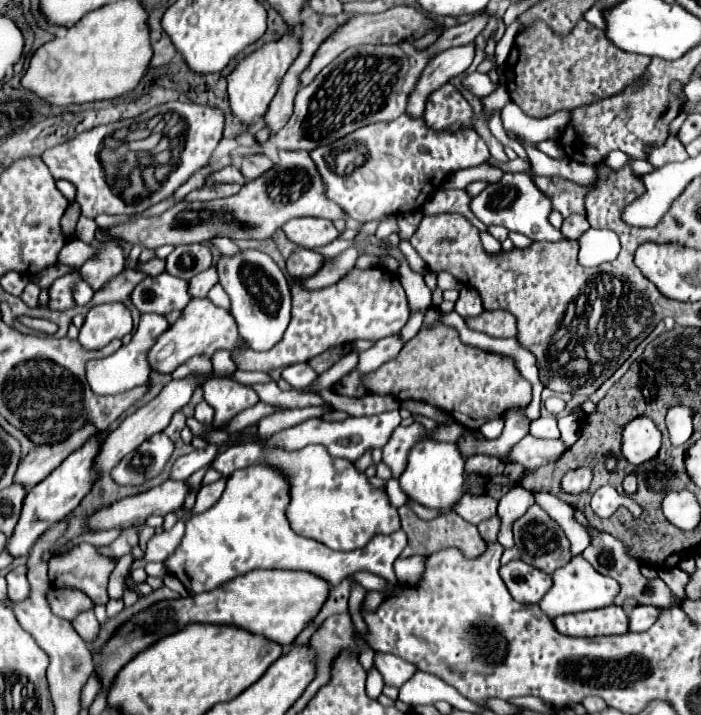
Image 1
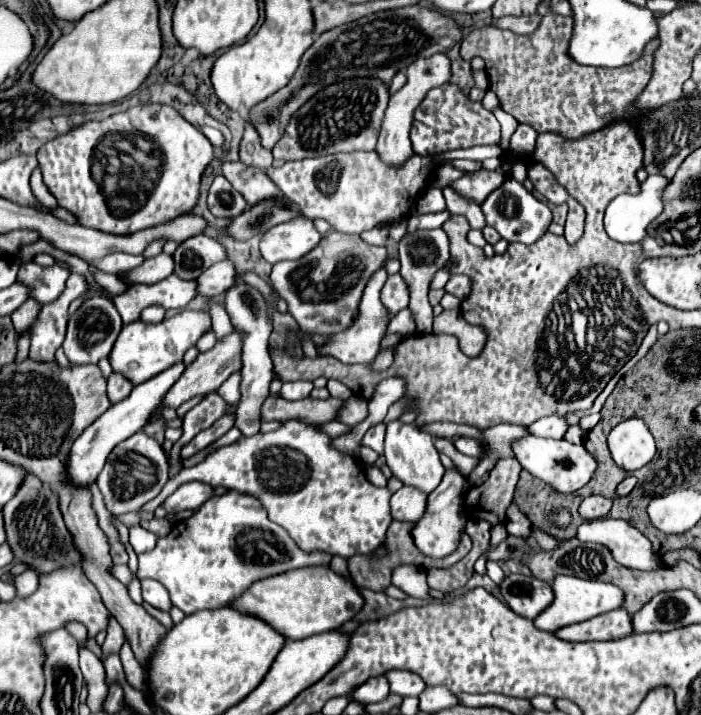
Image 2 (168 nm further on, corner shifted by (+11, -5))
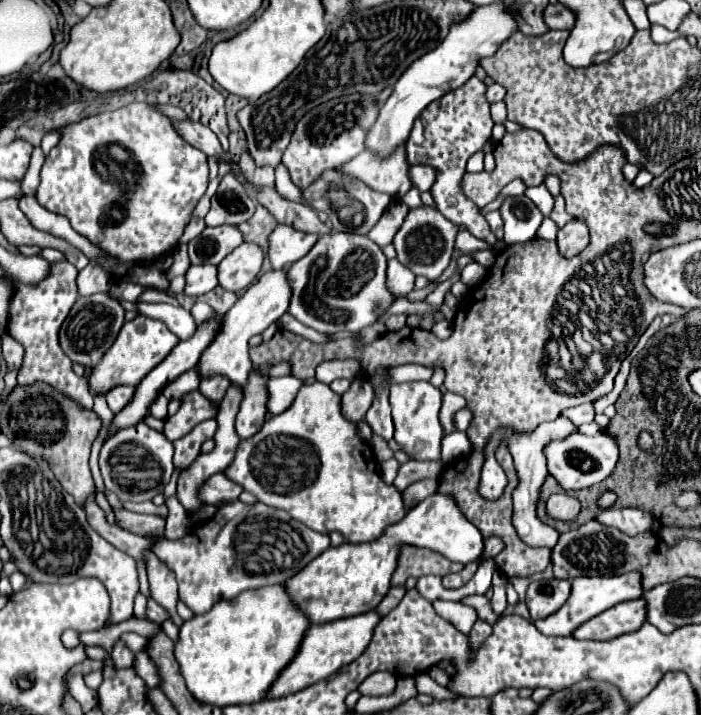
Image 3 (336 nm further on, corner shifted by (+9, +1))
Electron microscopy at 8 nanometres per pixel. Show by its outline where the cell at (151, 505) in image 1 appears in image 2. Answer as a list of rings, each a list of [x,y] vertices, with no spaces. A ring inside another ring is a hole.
[[[187,482],[187,484],[181,484],[161,506],[171,514],[181,510],[193,510],[193,508],[199,508],[203,502],[207,502],[213,496],[211,492],[213,488],[209,484]]]

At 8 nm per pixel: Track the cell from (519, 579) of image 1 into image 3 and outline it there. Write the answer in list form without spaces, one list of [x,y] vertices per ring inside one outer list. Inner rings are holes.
[[[553,578],[553,580],[531,582],[525,600],[531,618],[539,620],[555,614],[567,602],[569,592],[571,592],[571,580]]]

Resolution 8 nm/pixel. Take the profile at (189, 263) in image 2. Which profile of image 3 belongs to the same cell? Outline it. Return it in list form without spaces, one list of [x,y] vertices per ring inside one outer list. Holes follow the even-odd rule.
[[[237,226],[205,228],[197,238],[189,242],[189,258],[191,264],[219,264],[241,244],[243,236]]]

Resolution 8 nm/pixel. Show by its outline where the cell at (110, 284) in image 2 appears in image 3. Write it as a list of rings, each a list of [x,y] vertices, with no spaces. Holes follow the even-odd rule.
[[[137,302],[137,306],[139,306],[139,314],[161,320],[171,332],[175,332],[179,340],[187,340],[195,334],[197,328],[195,320],[191,312],[185,308],[177,308],[171,304],[145,304],[145,302]]]

